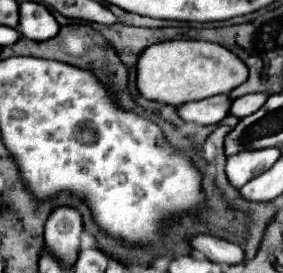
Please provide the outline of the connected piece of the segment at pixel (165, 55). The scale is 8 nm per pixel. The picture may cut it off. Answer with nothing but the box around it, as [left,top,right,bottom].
[138,41,248,105]

